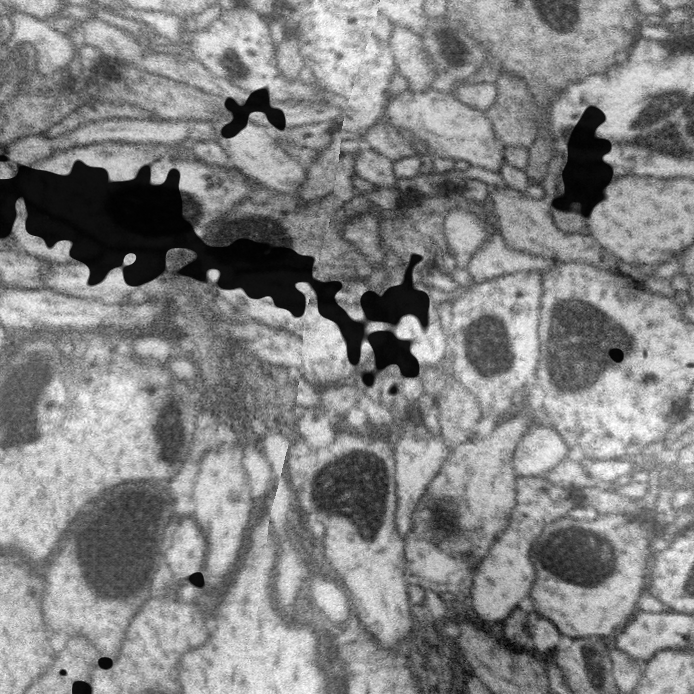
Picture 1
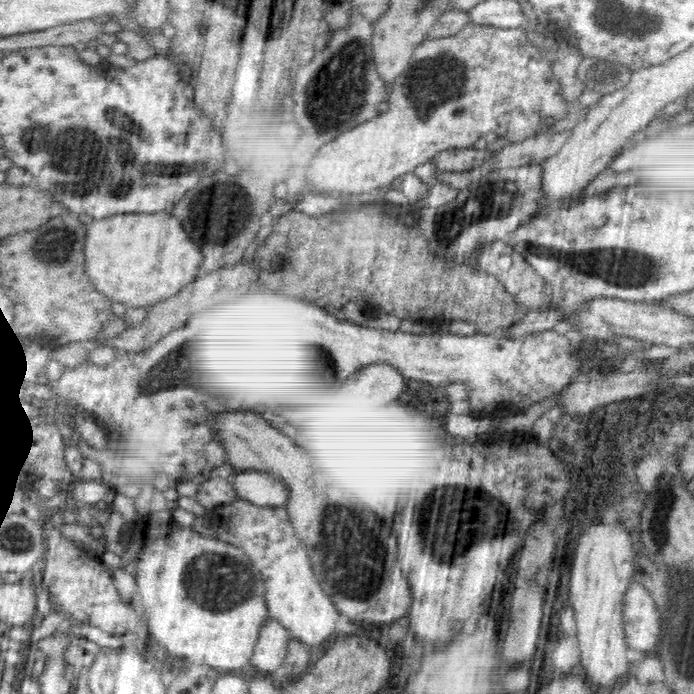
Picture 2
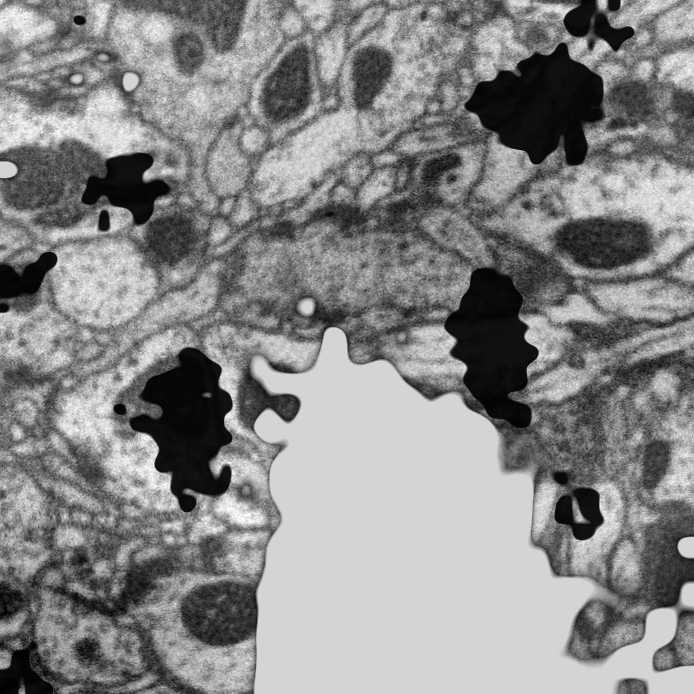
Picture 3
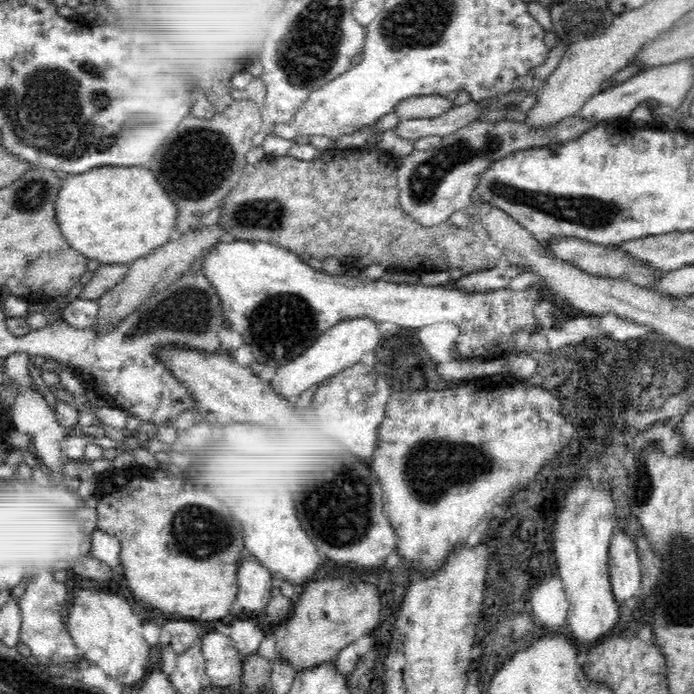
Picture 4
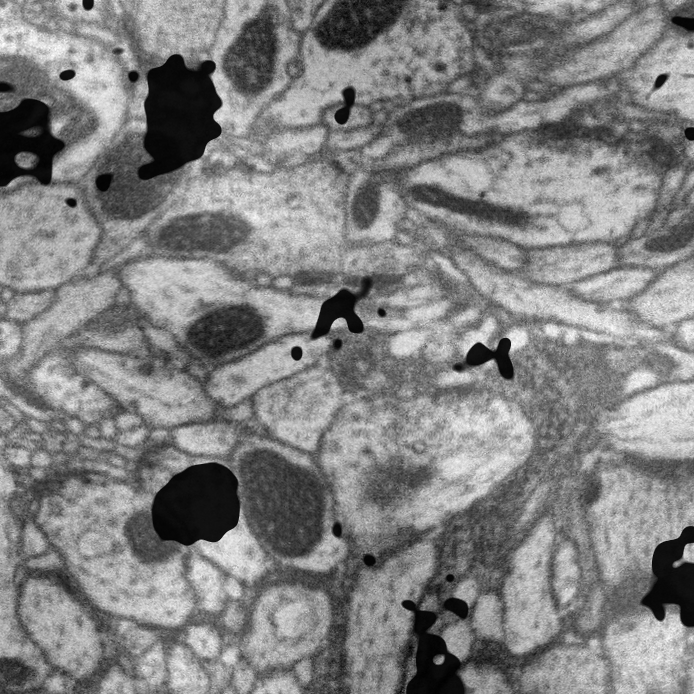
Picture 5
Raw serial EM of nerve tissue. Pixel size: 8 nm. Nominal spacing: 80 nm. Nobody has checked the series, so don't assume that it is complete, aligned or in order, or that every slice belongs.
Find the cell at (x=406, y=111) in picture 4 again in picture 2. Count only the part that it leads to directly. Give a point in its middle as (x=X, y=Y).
(x=452, y=160)

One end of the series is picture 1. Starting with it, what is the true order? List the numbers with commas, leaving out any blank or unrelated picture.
1, 3, 2, 4, 5

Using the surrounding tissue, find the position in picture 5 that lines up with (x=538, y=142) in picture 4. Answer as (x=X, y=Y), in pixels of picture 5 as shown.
(x=472, y=149)

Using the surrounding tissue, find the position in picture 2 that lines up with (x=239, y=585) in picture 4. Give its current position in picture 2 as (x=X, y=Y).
(x=254, y=634)

